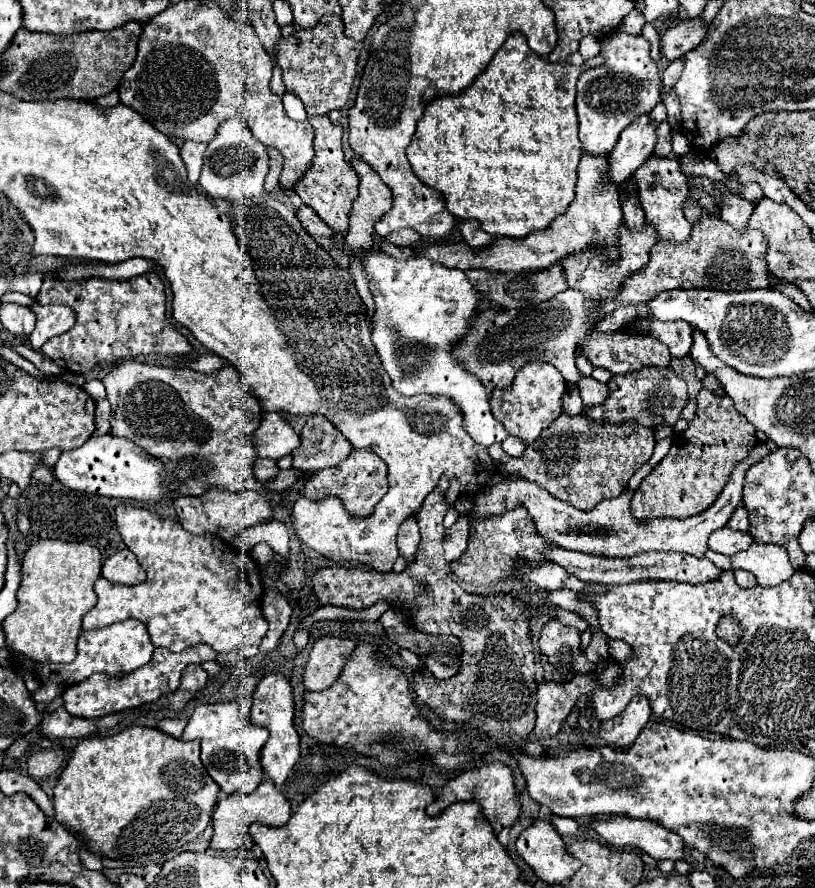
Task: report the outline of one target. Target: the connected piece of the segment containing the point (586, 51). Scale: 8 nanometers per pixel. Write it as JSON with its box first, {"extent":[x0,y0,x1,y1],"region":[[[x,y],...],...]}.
{"extent":[580,35,598,59],"region":[[[586,35],[580,39],[580,55],[584,59],[590,59],[590,57],[596,57],[598,55],[598,37],[594,35]]]}

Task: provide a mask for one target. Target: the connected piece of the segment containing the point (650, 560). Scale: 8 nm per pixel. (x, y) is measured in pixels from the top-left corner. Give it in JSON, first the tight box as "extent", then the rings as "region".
{"extent":[546,547,724,585],"region":[[[554,547],[552,551],[546,551],[548,559],[562,565],[570,573],[574,573],[582,581],[594,581],[594,583],[608,583],[608,585],[624,585],[624,583],[640,583],[640,581],[678,581],[678,583],[706,583],[716,577],[720,577],[724,571],[718,569],[712,561],[706,557],[696,559],[692,555],[684,553],[640,553],[630,559],[608,559],[600,555],[586,555],[578,551],[568,551],[562,547]]]}

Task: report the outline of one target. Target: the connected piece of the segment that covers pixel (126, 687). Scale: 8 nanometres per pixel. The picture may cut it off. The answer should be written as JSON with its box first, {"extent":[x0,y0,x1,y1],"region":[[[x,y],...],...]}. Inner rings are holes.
{"extent":[62,645,218,719],"region":[[[194,645],[190,649],[184,649],[180,653],[172,653],[168,649],[156,647],[152,659],[148,665],[140,667],[138,671],[132,671],[132,675],[124,675],[122,679],[108,679],[106,675],[92,675],[90,679],[82,681],[80,685],[70,685],[66,693],[62,695],[64,699],[64,709],[70,715],[82,717],[82,719],[102,719],[110,713],[124,711],[124,709],[136,709],[144,703],[154,703],[162,695],[170,695],[180,687],[180,677],[186,665],[190,663],[206,663],[206,661],[216,661],[218,653],[212,651],[208,645]],[[116,681],[122,681],[116,685]]]}

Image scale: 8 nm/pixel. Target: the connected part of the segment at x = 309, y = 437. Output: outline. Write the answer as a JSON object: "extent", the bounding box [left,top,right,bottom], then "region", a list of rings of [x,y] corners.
{"extent":[292,415,352,473],"region":[[[310,415],[302,427],[300,439],[300,447],[292,453],[292,467],[302,469],[304,473],[338,465],[352,451],[352,443],[348,443],[324,415]]]}

